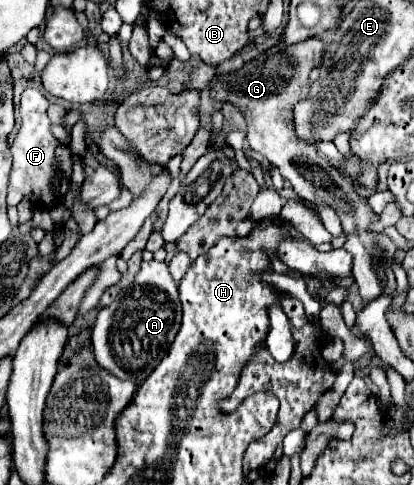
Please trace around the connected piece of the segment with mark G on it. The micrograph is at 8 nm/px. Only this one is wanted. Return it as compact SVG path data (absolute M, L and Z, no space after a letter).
M308 38L296 44L276 44L254 60L244 64L234 72L218 70L216 78L210 84L210 98L216 102L230 102L242 110L242 116L248 124L248 142L250 148L268 158L270 164L278 166L282 178L290 180L294 192L306 202L318 202L334 208L342 220L348 240L344 248L354 256L354 278L360 290L364 304L378 296L392 296L396 292L396 278L392 272L390 258L394 256L394 242L384 234L370 232L372 208L366 200L358 196L352 188L352 180L336 172L336 168L324 158L318 156L316 146L304 144L294 138L292 124L292 106L308 96L310 88L310 70L322 62L322 42Z

